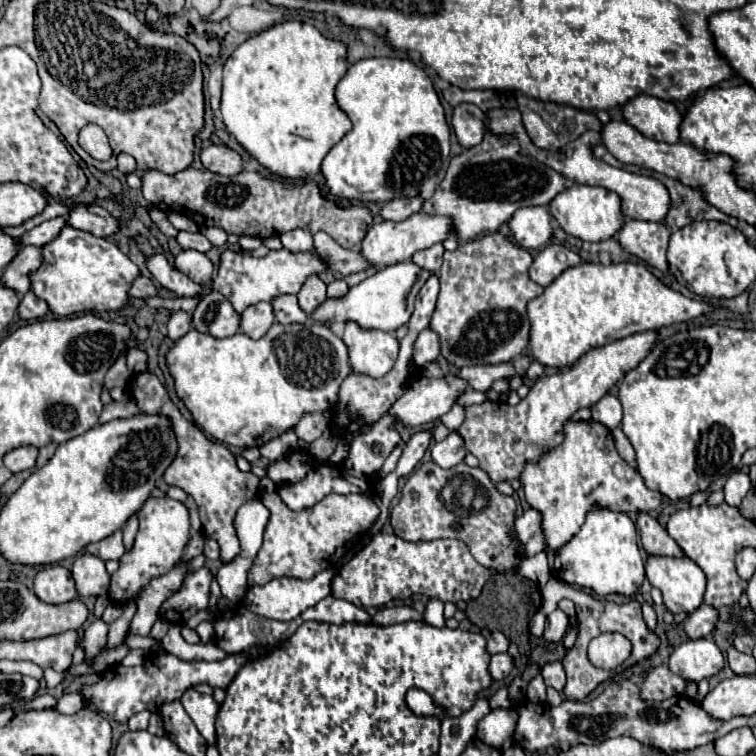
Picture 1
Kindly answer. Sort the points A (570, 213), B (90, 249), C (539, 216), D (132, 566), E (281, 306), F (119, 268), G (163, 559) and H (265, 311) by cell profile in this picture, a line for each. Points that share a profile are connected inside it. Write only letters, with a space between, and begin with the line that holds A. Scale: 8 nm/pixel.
A
B F
C
D G
E
H

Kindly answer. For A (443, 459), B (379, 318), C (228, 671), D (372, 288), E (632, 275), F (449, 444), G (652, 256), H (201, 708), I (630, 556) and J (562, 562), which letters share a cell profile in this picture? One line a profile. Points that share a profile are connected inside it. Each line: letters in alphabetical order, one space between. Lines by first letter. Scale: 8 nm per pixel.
A F
B D
C
E
G
H
I J

